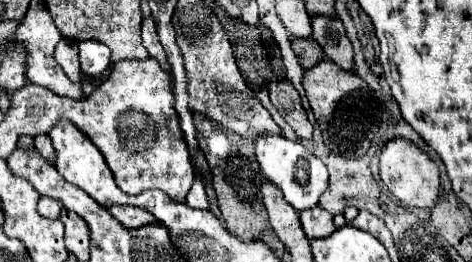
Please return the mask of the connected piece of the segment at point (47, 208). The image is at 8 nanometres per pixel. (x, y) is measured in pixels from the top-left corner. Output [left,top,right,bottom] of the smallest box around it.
[37,198,63,220]

